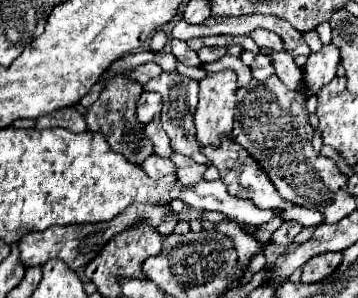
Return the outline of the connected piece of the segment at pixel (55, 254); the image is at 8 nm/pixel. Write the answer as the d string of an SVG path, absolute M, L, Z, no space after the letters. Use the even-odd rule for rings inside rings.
M136 203L128 207L128 211L116 215L116 219L108 221L106 225L100 223L90 223L90 225L68 225L68 227L48 227L44 231L34 231L24 235L18 241L18 249L20 249L20 261L24 267L36 267L36 265L44 265L50 259L62 259L70 269L80 269L86 267L86 263L92 261L92 257L98 255L98 251L104 247L104 243L108 243L108 239L112 239L114 235L118 235L120 231L132 227L136 221L140 219L148 219L152 223L152 227L158 227L158 223L162 221L162 217L168 213L168 205L150 205L148 203Z

